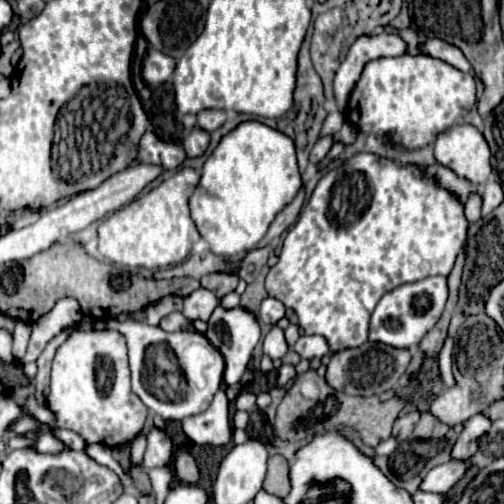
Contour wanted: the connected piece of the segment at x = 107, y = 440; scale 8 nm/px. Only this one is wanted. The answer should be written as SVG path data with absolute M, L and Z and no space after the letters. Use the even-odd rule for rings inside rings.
M73 330L53 358L47 406L55 412L59 428L77 432L87 444L101 442L113 448L133 440L145 424L147 408L129 384L125 338L113 330Z

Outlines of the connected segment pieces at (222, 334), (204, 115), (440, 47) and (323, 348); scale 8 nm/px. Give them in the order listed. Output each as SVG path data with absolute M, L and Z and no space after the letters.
M217 306L213 310L213 314L211 314L211 318L207 320L205 338L223 354L223 358L225 358L223 380L227 382L227 386L233 386L233 384L237 384L241 380L245 368L249 366L253 348L257 346L257 342L261 338L259 320L251 310L247 310L243 306L237 306L237 308L231 308L231 310L225 310L223 306Z
M209 108L209 110L201 110L197 114L197 126L201 126L207 132L217 130L221 124L225 122L225 112L217 110L217 108Z
M439 38L427 40L427 42L419 44L419 50L421 50L423 54L435 56L435 58L439 58L439 60L455 66L455 68L459 68L461 72L471 72L471 68L473 68L473 66L469 64L469 60L463 56L463 52L461 52L457 46L447 44L445 40L439 40Z
M301 336L295 342L293 350L301 356L301 358L323 358L323 356L329 356L329 344L323 336Z

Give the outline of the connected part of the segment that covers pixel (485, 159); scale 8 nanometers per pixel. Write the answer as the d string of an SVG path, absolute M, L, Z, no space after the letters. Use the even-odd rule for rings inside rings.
M471 124L453 126L449 132L437 136L435 160L475 186L483 184L489 178L489 158L489 146L483 134Z

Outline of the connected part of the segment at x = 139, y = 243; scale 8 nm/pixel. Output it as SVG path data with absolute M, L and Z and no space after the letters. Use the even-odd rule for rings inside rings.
M181 168L159 186L139 196L135 202L119 208L107 216L99 226L99 252L111 264L159 268L179 264L199 238L197 228L189 216L189 196L193 194L199 176L193 168Z

